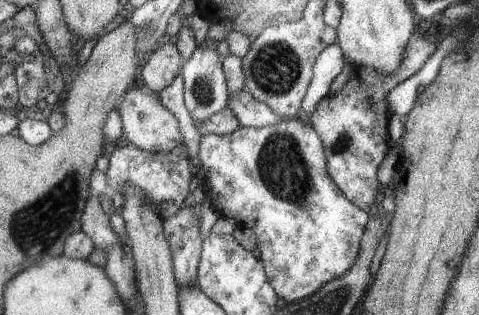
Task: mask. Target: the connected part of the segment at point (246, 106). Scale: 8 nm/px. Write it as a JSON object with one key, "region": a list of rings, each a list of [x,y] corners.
{"region":[[[246,89],[228,97],[226,107],[237,117],[240,126],[261,128],[284,119],[272,113],[264,102],[256,100]]]}

